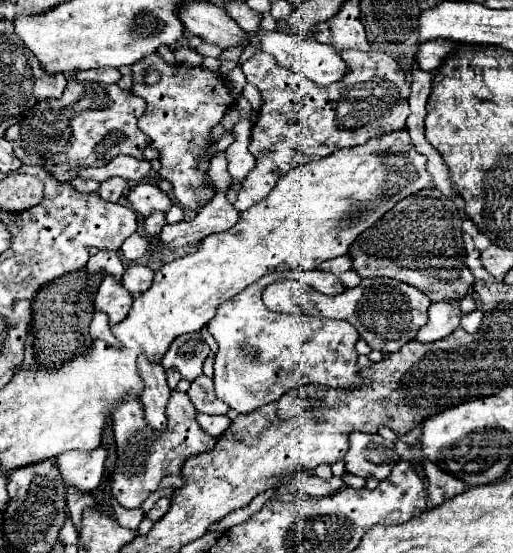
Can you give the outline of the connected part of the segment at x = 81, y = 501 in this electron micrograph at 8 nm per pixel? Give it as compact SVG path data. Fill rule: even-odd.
M67 492L67 506L69 506L69 516L73 516L75 526L79 528L79 520L81 520L81 512L93 504L93 496L87 494L83 496L81 492Z

